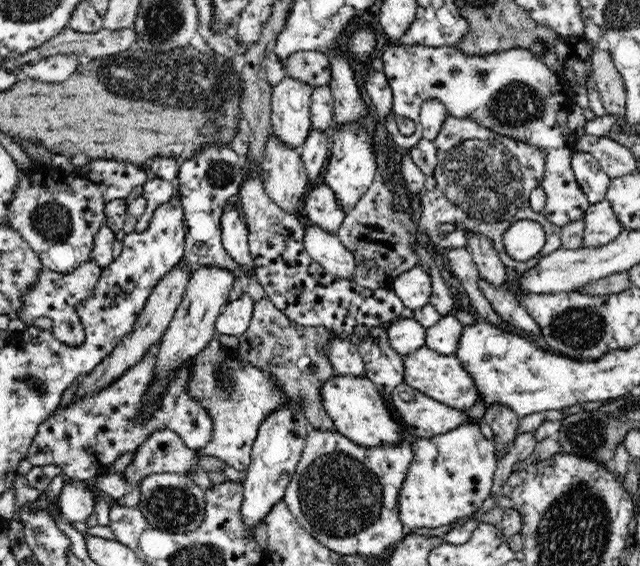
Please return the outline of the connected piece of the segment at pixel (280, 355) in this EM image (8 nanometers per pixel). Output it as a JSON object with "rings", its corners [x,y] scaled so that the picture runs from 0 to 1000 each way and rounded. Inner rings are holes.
{"rings":[[[417,525],[397,535],[394,562],[389,578],[375,592],[372,617],[366,625],[375,638],[388,638],[395,647],[423,659],[439,682],[442,696],[455,703],[461,714],[470,716],[472,730],[478,735],[484,756],[503,761],[527,763],[527,754],[511,735],[505,710],[502,710],[502,684],[511,670],[523,666],[523,650],[506,617],[525,590],[509,578],[480,578],[455,567],[438,546],[433,546]],[[470,631],[486,636],[484,659],[470,659],[464,638]]]}

